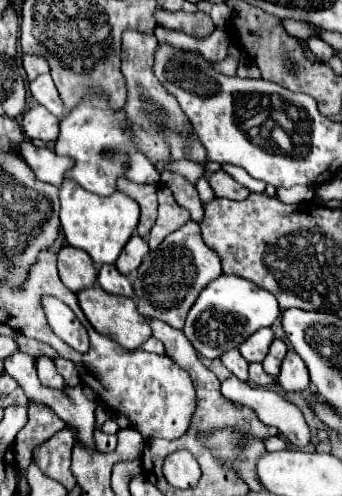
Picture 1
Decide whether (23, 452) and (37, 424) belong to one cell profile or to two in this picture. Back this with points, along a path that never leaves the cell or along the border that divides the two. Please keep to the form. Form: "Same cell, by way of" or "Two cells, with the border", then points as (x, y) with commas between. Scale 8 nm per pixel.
Same cell, by way of (28, 436)

